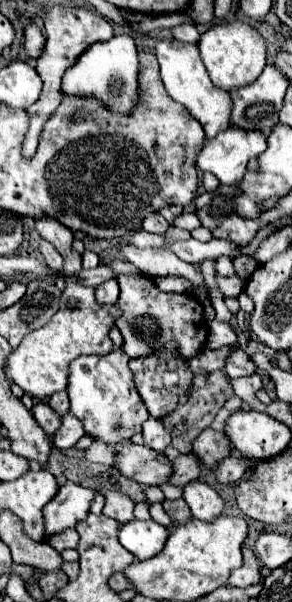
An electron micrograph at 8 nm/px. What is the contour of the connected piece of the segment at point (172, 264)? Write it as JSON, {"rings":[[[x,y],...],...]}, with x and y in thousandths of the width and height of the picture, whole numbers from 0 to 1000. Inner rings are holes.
{"rings":[[[418,405],[411,409],[411,425],[438,435],[452,435],[486,455],[500,458],[623,458],[623,462],[644,462],[658,472],[664,472],[664,482],[671,482],[671,492],[685,498],[705,495],[699,482],[692,482],[692,472],[699,472],[699,462],[685,455],[685,449],[658,439],[637,439],[623,435],[616,429],[603,429],[582,415],[548,415],[548,412],[459,412],[445,405]]]}

